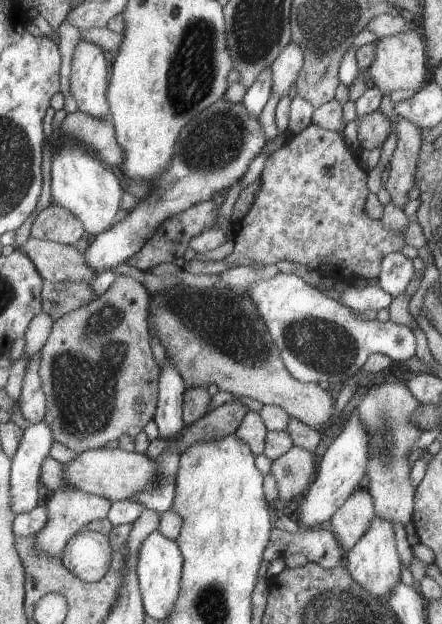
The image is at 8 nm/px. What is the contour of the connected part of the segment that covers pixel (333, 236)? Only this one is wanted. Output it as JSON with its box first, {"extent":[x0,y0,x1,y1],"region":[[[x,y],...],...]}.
{"extent":[183,124,406,281],"region":[[[312,124],[300,134],[288,134],[283,146],[266,159],[265,168],[259,177],[259,195],[235,230],[234,251],[219,261],[192,259],[185,262],[183,269],[196,275],[217,275],[234,267],[250,267],[252,264],[266,267],[287,260],[305,265],[335,281],[379,278],[384,259],[400,252],[406,245],[406,230],[401,233],[386,230],[379,220],[368,216],[367,194],[371,194],[367,190],[368,172],[357,162],[355,152],[349,150],[342,133]]]}

